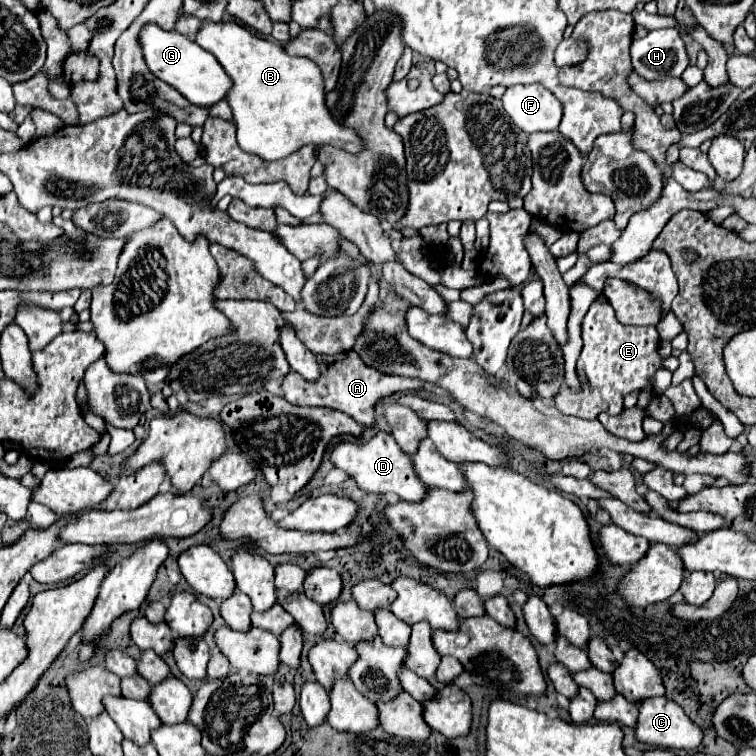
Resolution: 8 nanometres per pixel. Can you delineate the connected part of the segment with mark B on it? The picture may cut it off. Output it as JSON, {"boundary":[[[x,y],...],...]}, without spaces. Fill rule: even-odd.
{"boundary":[[[202,21],[196,43],[210,51],[232,79],[226,103],[238,125],[238,145],[242,151],[258,155],[264,161],[282,159],[302,145],[332,145],[358,153],[362,141],[356,131],[338,125],[324,105],[324,83],[316,63],[304,57],[292,57],[278,41],[268,41],[246,27],[228,21]]]}

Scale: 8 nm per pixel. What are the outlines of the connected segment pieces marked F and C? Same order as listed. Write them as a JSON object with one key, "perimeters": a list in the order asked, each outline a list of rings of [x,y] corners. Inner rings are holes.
{"perimeters":[[[[540,83],[512,85],[502,97],[504,111],[526,133],[554,131],[563,116],[563,105]]],[[[654,697],[640,703],[640,717],[636,725],[636,739],[650,747],[662,749],[686,749],[692,751],[702,743],[702,729],[690,721],[690,717],[682,711],[680,705],[666,697]]]]}

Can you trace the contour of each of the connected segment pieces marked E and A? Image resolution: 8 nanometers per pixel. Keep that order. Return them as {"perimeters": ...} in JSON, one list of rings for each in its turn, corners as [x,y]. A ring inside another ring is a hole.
{"perimeters":[[[[592,303],[582,321],[584,347],[576,363],[576,375],[580,379],[580,391],[562,387],[554,395],[554,407],[564,415],[580,419],[596,419],[600,411],[610,415],[622,413],[624,397],[646,385],[648,377],[662,365],[658,355],[658,333],[656,327],[626,327],[622,325],[610,305]]],[[[346,351],[340,355],[336,361],[326,363],[326,355],[316,355],[318,365],[320,365],[320,379],[316,383],[306,381],[304,377],[296,375],[296,371],[290,371],[284,381],[282,381],[282,395],[290,403],[296,405],[318,405],[318,407],[330,407],[338,409],[352,419],[356,419],[360,425],[372,425],[372,407],[378,399],[392,395],[392,393],[404,393],[404,391],[414,391],[422,383],[418,379],[410,377],[400,377],[400,375],[384,375],[380,371],[374,371],[374,367],[368,367],[356,351]]]]}

